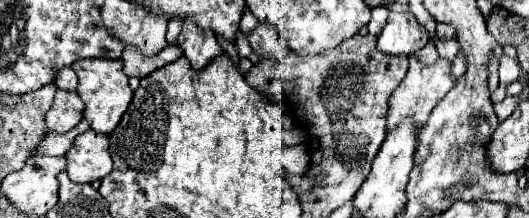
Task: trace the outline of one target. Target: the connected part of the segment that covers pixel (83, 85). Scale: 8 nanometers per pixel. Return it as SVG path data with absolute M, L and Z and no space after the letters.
M90 58L75 61L71 69L77 73L77 93L81 101L85 103L85 119L89 121L93 131L111 135L117 123L121 121L123 113L127 111L133 91L129 87L129 79L123 73L123 61L121 59Z

